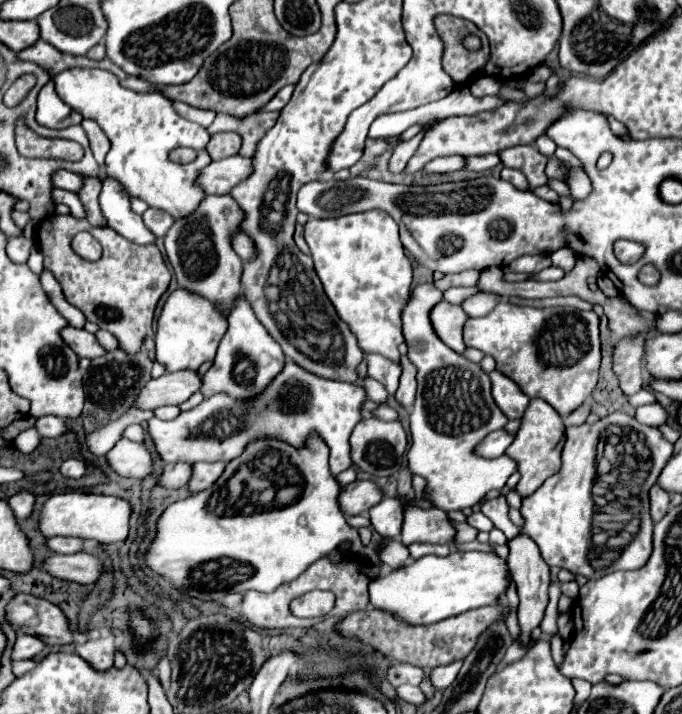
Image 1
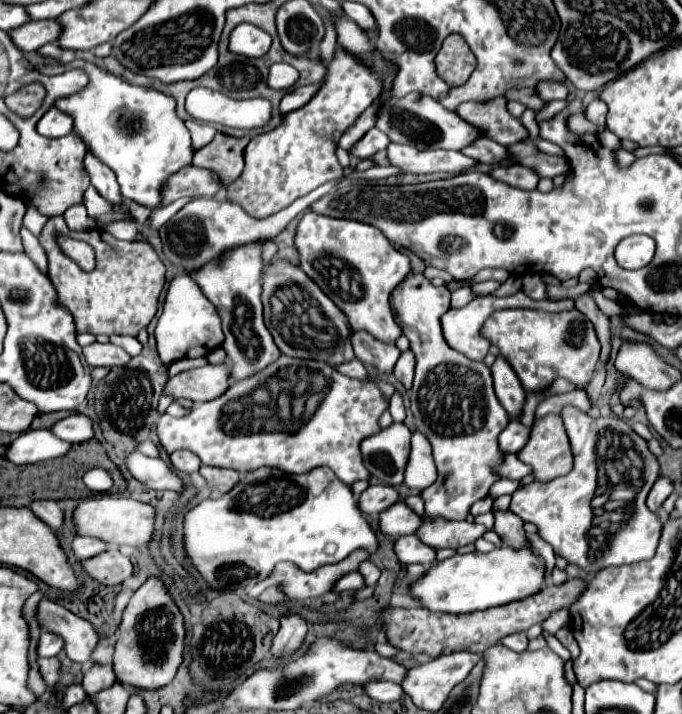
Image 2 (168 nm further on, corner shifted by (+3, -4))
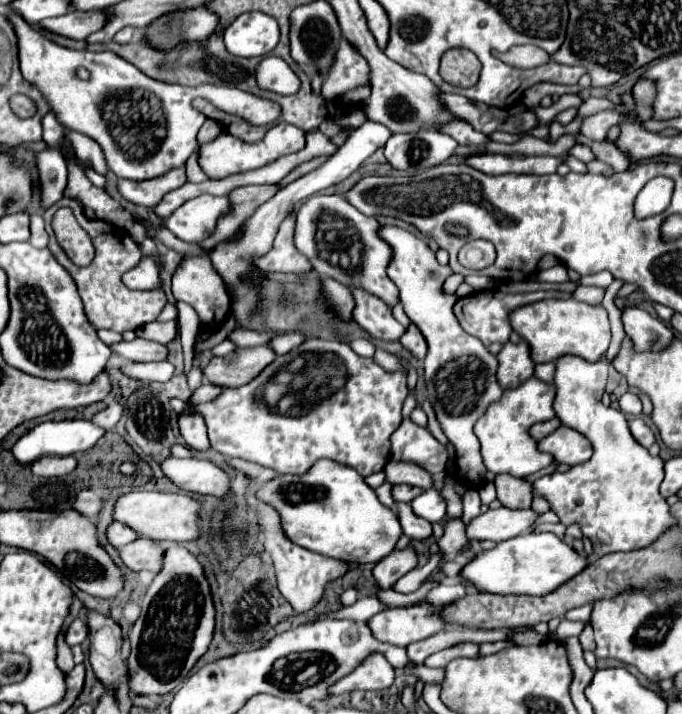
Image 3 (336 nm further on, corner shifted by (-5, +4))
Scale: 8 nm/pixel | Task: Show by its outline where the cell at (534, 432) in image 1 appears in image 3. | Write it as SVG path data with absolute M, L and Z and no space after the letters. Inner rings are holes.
M561 426L557 432L543 438L539 442L539 448L543 452L549 452L557 462L567 466L587 462L593 454L593 446L589 444L589 440L581 436L581 432L567 426Z

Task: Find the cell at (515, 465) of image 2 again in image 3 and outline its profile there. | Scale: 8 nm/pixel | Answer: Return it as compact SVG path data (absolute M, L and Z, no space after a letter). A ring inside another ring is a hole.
M533 376L525 384L519 384L517 388L503 390L501 400L493 402L485 410L485 414L475 424L475 434L481 442L483 464L489 472L509 473L519 476L519 478L525 478L553 462L553 456L541 452L537 448L537 442L531 440L531 434L529 434L529 428L533 424L555 418L553 398L555 398L553 384L541 382Z

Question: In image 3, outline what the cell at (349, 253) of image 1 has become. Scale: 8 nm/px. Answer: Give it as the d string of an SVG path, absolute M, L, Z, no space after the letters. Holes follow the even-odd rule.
M315 194L315 198L313 196L307 198L297 210L295 246L299 252L303 252L311 260L315 272L319 272L321 276L333 278L345 286L363 288L379 296L381 300L385 300L389 306L395 306L399 302L399 292L385 272L391 260L391 250L389 250L389 244L379 238L377 228L379 228L379 222L375 218L361 214L355 206L347 202L343 194L333 194L333 196ZM341 220L343 220L343 226L349 230L335 232L335 226Z

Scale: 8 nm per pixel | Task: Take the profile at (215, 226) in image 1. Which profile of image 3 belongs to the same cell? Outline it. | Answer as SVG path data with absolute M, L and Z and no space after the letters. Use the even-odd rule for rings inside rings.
M201 194L179 206L169 220L165 220L165 226L183 242L201 242L213 232L223 212L229 212L227 196Z

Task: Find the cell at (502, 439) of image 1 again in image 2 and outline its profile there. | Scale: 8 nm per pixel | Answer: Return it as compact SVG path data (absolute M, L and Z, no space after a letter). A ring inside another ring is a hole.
M511 420L507 428L499 434L499 450L501 452L519 452L529 440L529 428L525 428L519 420Z

